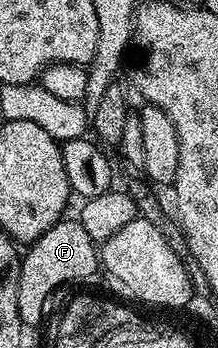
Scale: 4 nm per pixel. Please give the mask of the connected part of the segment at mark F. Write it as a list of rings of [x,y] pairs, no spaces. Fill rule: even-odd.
[[[61,218],[50,230],[38,237],[33,244],[27,245],[20,261],[18,274],[18,314],[22,324],[41,323],[44,316],[44,303],[51,298],[52,292],[63,284],[72,284],[75,280],[88,280],[101,267],[98,245],[82,230],[79,219]],[[28,252],[28,253],[26,253]]]

